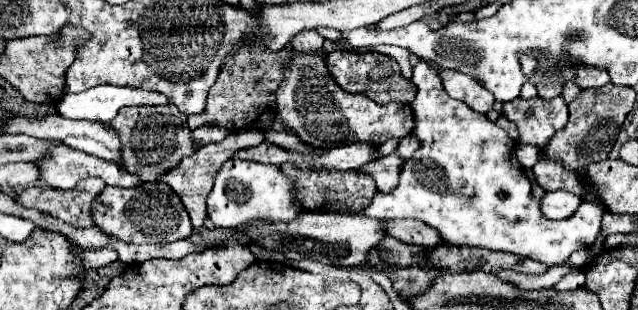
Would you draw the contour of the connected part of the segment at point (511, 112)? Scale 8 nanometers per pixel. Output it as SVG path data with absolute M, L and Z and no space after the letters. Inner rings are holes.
M561 97L503 103L501 113L517 125L521 143L531 143L541 149L567 123L567 103Z

